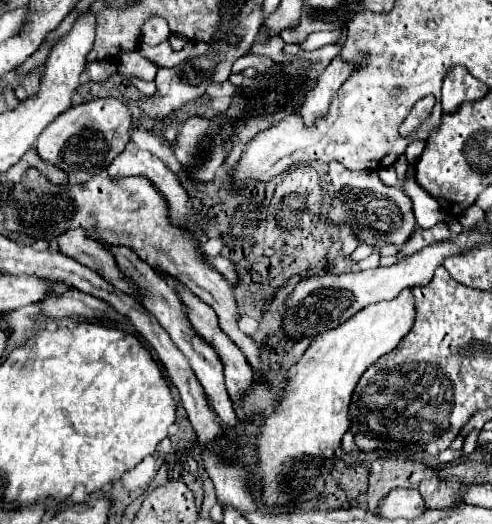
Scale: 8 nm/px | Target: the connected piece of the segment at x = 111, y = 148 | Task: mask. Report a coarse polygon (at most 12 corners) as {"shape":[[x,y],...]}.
{"shape":[[92,99],[60,113],[34,149],[88,181],[130,141],[128,107]]}

